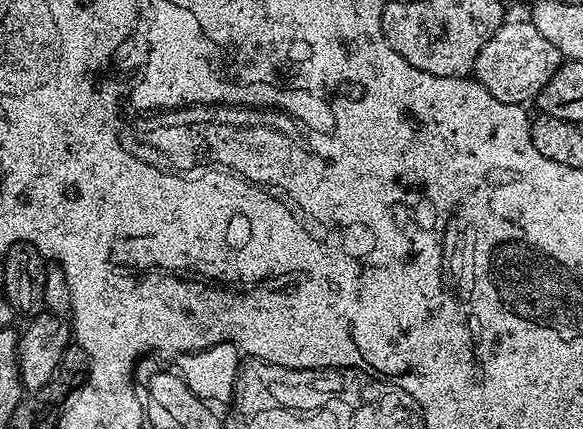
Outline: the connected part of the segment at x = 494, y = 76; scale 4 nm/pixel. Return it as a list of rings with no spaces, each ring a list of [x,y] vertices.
[[[504,21],[503,25],[493,32],[493,36],[481,48],[475,61],[474,81],[481,83],[490,94],[502,102],[527,104],[527,101],[538,99],[539,93],[549,84],[556,70],[561,65],[561,55],[531,21]]]

